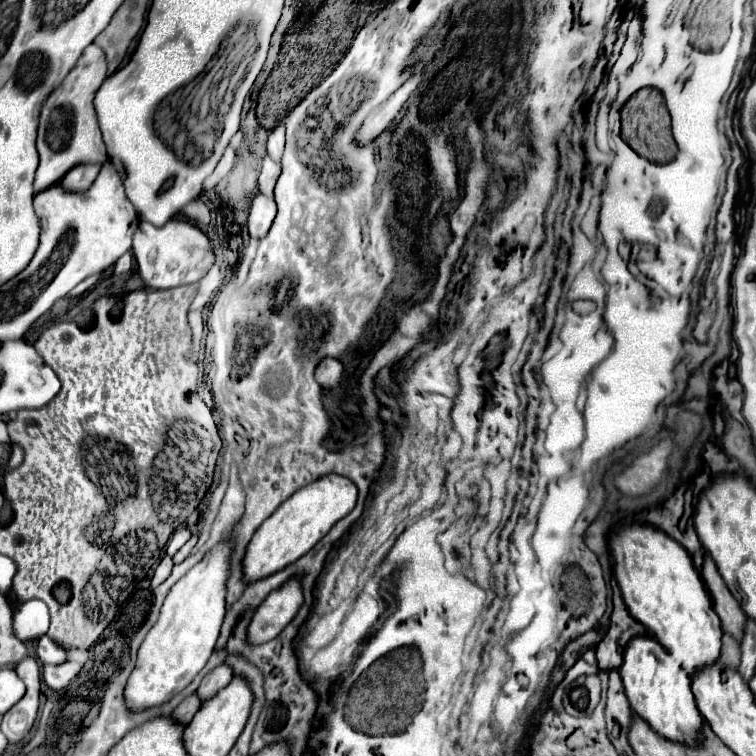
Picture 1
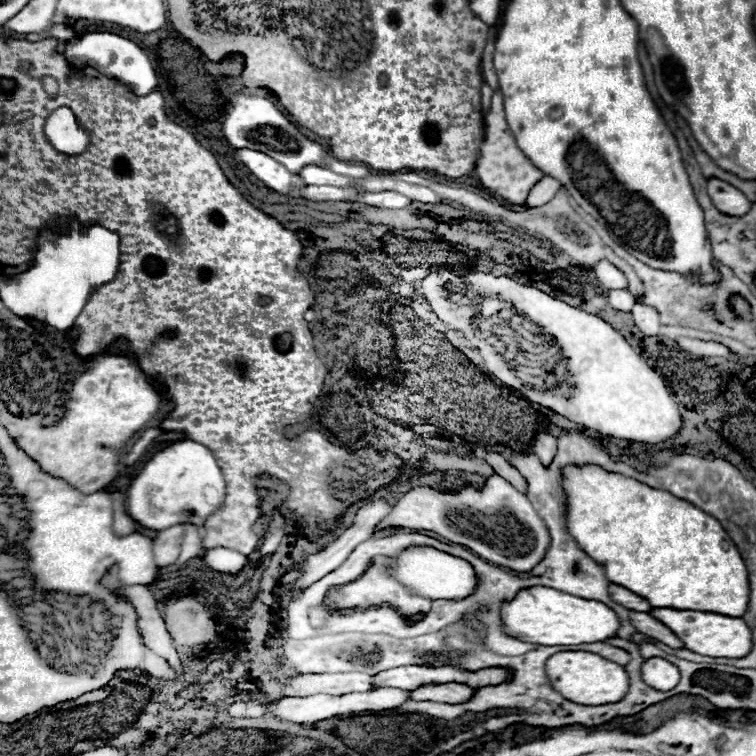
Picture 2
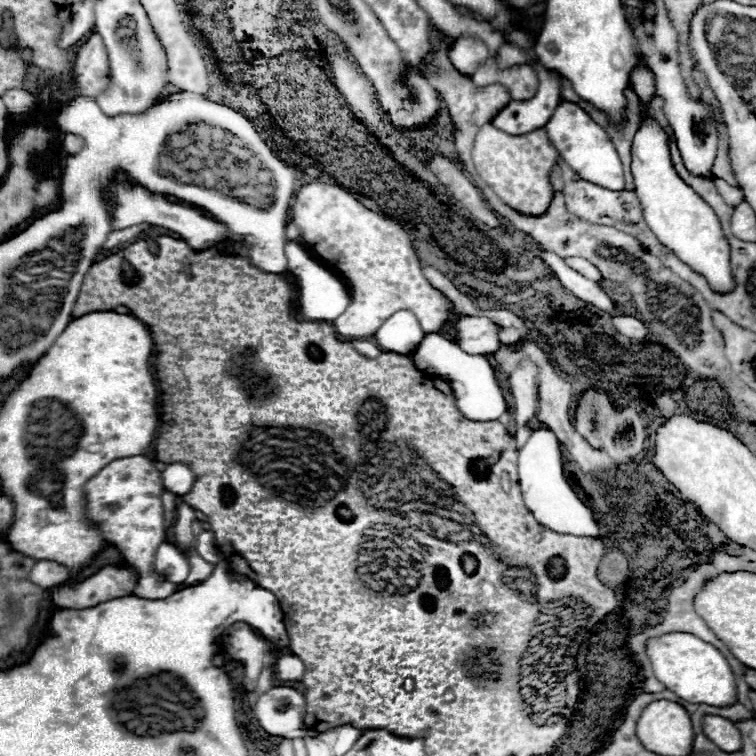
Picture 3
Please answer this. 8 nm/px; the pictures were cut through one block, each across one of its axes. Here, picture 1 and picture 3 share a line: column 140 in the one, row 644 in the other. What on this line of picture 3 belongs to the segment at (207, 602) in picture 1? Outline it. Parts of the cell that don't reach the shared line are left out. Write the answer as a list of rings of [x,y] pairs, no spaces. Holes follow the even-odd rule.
[[[670,632],[656,638],[648,638],[646,650],[648,650],[648,658],[652,662],[652,670],[656,678],[676,696],[692,704],[704,702],[712,706],[724,706],[724,704],[736,702],[734,674],[726,658],[712,644],[688,632]]]

